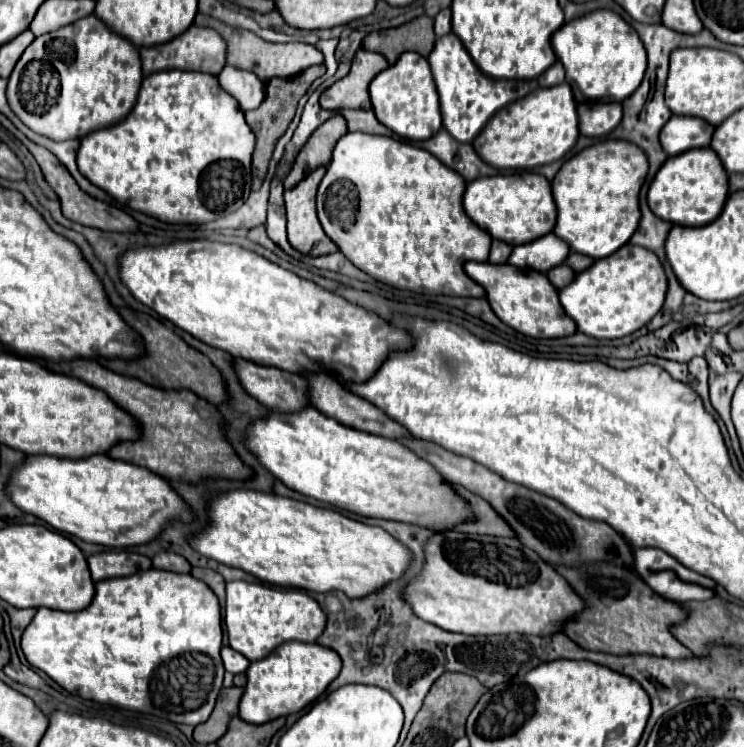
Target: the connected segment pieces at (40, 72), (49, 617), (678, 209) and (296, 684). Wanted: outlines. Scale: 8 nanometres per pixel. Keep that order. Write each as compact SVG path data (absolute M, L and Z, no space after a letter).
M89 15L63 29L37 37L15 65L15 71L9 77L7 97L9 107L31 131L55 141L83 139L85 135L103 127L111 127L127 117L135 105L141 81L143 73L135 45L113 33L95 15Z
M149 569L131 577L95 583L91 605L77 613L39 609L21 637L27 661L47 673L65 691L89 701L107 703L131 711L151 713L173 723L205 723L215 707L223 683L221 663L221 605L217 595L199 579L161 569Z
M705 147L669 157L649 187L647 203L655 215L667 219L669 223L699 227L717 219L727 201L727 195L727 171L715 151L711 147Z
M289 641L279 645L269 657L253 661L247 669L247 687L239 703L239 717L247 723L267 723L277 717L287 717L313 703L329 683L339 675L341 659L333 649L317 643Z

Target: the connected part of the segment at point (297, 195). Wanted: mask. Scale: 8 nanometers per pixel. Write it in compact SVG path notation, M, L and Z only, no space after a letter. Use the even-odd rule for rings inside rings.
M325 167L315 169L311 175L307 175L307 179L303 179L299 185L295 185L293 189L285 191L285 207L287 207L287 233L289 233L289 243L303 255L311 255L311 257L319 257L319 255L329 255L329 253L337 253L337 245L325 235L319 219L317 219L317 211L315 211L315 195L317 195L317 187L321 183L325 175Z

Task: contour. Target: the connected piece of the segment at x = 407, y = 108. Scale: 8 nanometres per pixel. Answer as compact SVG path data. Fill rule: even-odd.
M403 53L395 65L381 71L369 85L373 111L387 129L409 141L425 141L441 129L439 97L425 57L417 53Z

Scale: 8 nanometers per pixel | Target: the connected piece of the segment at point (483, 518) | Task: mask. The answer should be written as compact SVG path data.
M455 487L455 489L457 489L457 493L461 493L471 503L471 507L473 507L473 511L477 515L477 521L475 523L463 523L463 525L457 527L459 531L463 531L463 533L495 535L495 537L515 537L515 533L505 523L505 519L499 517L485 499L473 495L471 491L465 491L463 487Z

